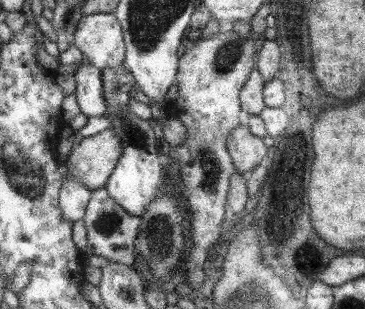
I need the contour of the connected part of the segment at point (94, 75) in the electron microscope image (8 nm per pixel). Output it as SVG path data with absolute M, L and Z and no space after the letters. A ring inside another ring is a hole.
M83 60L82 65L75 71L75 96L81 113L91 116L102 116L106 102L102 93L102 70Z

